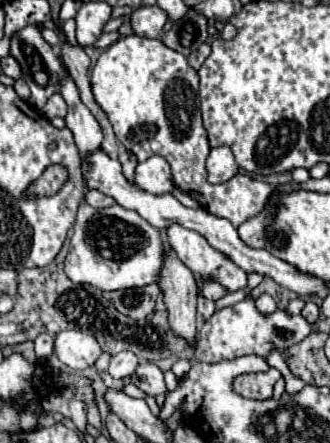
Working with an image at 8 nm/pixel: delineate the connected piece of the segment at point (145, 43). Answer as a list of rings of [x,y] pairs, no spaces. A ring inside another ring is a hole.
[[[128,35],[128,37],[120,37],[116,43],[112,43],[98,57],[98,61],[92,69],[92,91],[94,91],[94,97],[96,97],[98,105],[106,111],[106,115],[112,123],[116,139],[130,153],[134,153],[138,161],[144,161],[152,155],[162,155],[168,161],[170,169],[172,169],[174,185],[178,189],[186,191],[190,197],[194,197],[206,211],[218,215],[218,217],[230,219],[234,227],[238,227],[246,219],[258,215],[264,209],[268,197],[276,191],[276,187],[272,187],[264,181],[252,179],[244,173],[236,173],[226,183],[218,183],[218,185],[208,183],[208,173],[206,173],[204,163],[206,163],[210,145],[208,145],[206,129],[202,125],[202,115],[200,115],[198,73],[188,65],[188,61],[182,53],[166,47],[160,39]]]

